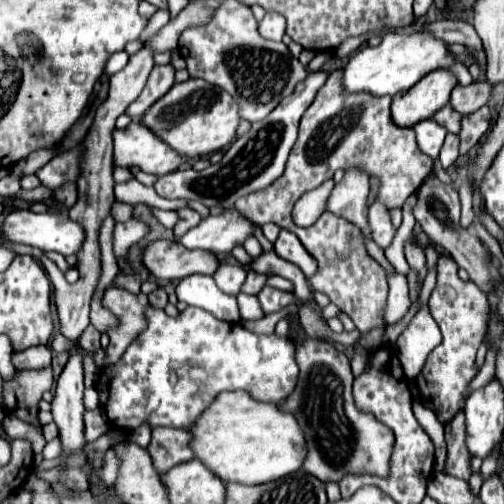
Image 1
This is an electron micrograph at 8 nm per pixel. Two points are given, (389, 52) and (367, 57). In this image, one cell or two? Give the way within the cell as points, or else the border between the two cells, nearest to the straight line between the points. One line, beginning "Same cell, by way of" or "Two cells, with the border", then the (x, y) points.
Same cell, by way of (378, 61)

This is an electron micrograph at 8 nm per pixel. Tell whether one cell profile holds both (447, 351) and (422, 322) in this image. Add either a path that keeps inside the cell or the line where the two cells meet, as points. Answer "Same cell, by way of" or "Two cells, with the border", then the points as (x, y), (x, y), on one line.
Two cells, with the border (415, 384), (416, 378), (421, 374), (430, 352), (436, 346), (439, 346), (439, 343), (442, 341), (439, 326), (432, 317), (428, 303)

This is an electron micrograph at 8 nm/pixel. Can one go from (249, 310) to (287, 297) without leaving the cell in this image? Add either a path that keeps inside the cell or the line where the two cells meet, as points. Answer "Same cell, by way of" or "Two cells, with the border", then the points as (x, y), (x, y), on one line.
Two cells, with the border (255, 295), (255, 297), (258, 299), (259, 307), (261, 307), (265, 315)

